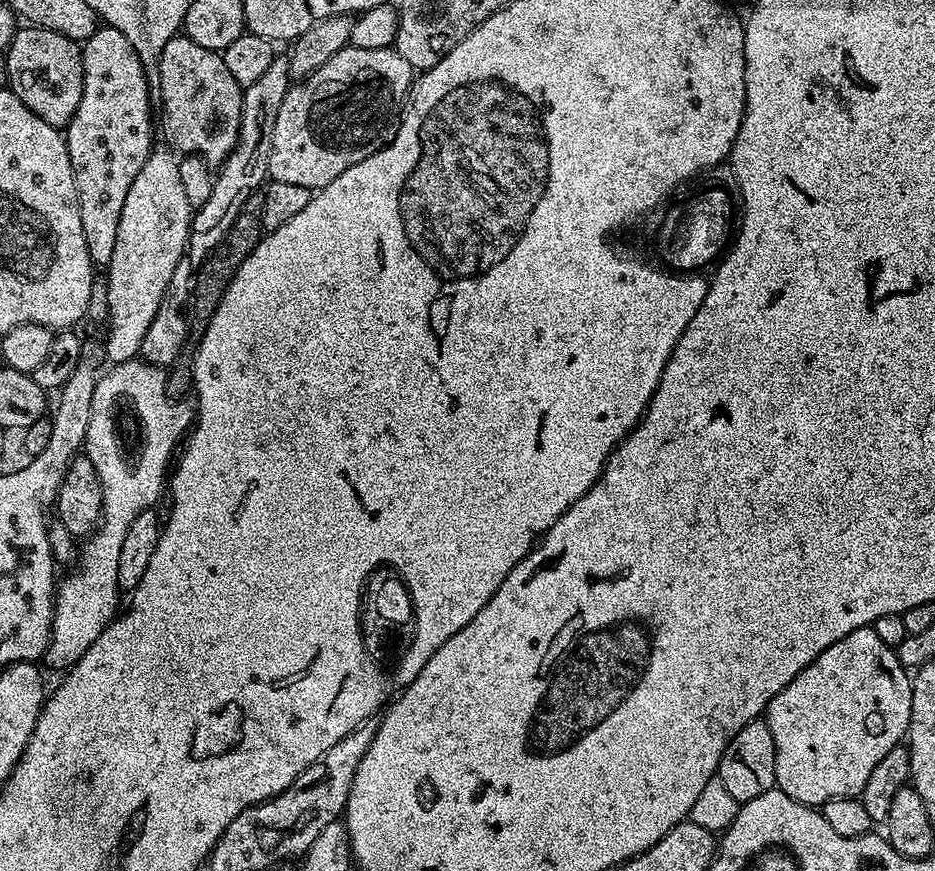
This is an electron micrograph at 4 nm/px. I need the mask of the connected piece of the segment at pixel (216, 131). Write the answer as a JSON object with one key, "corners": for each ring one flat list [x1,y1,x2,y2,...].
{"corners":[[178,34,166,42,160,55,164,128,177,153,199,156,209,166,219,166,240,138,244,114,244,88,226,70,223,55,198,46,190,37]]}

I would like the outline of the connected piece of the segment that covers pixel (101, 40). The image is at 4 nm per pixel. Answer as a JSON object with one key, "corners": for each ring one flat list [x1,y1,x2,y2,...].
{"corners":[[107,26,97,27,96,33,83,41,82,66,82,102,78,102,78,110,74,110,72,121,66,126,66,139,78,190,78,206,82,210,86,250,93,265,106,266,111,262,127,191,154,148,154,107,147,97,144,63,136,48,126,42,126,34]]}

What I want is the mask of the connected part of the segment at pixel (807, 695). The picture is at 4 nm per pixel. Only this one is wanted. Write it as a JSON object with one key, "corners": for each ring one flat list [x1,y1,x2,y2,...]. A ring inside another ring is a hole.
{"corners":[[871,626,859,628,834,642,794,682,768,703,766,723,774,738,776,787,794,802,819,806,830,798,859,797,874,766,907,737,912,713,912,676,900,665,897,649,886,646]]}

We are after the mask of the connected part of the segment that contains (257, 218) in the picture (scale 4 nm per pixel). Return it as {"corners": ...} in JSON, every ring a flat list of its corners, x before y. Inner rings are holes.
{"corners":[[257,190,248,193,239,205,236,217,226,234,226,238,222,238,220,245,197,268,192,286,192,302,188,321,188,330,193,337,199,338,204,333,214,310,218,310,218,302,222,302,222,294,226,294,238,266,242,266,242,262,246,262,246,258,254,250,256,243,260,241,261,235,265,231,262,222,263,205,263,191]]}

